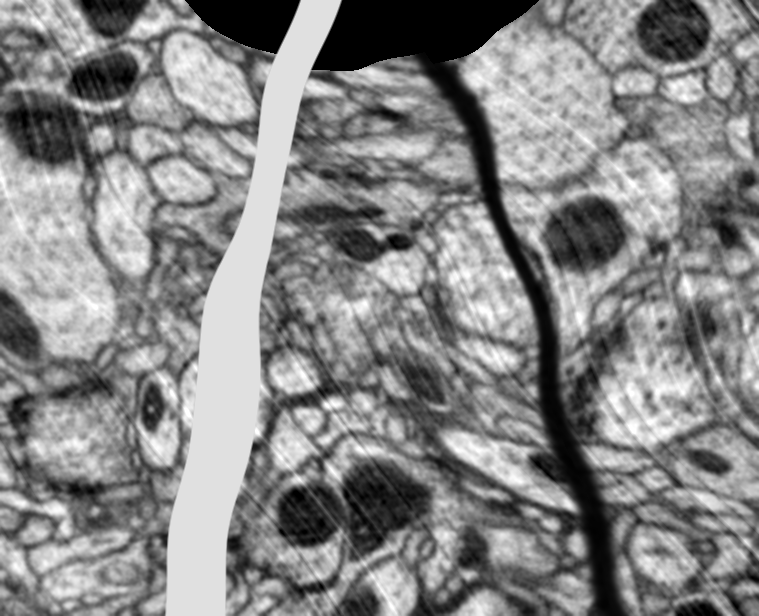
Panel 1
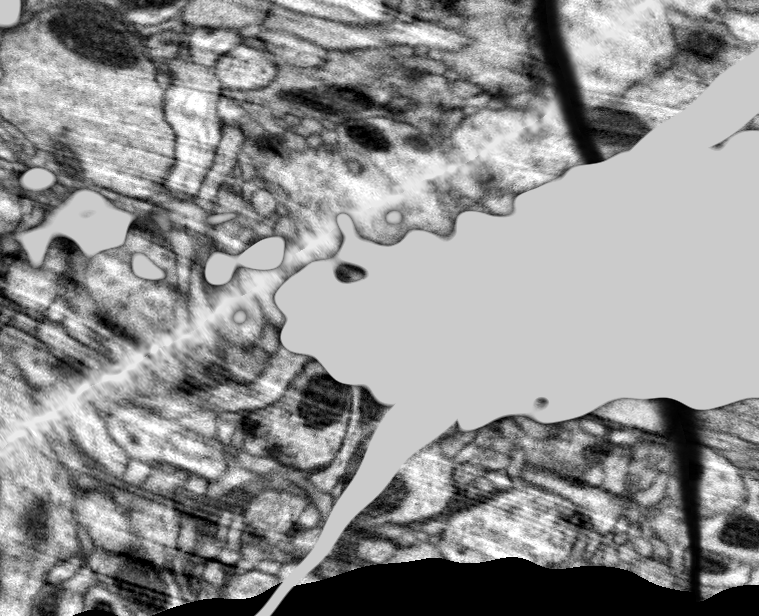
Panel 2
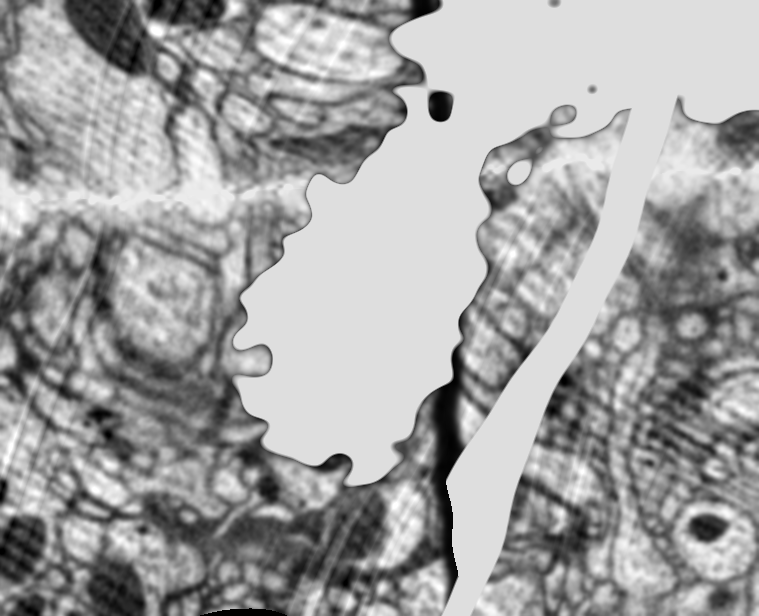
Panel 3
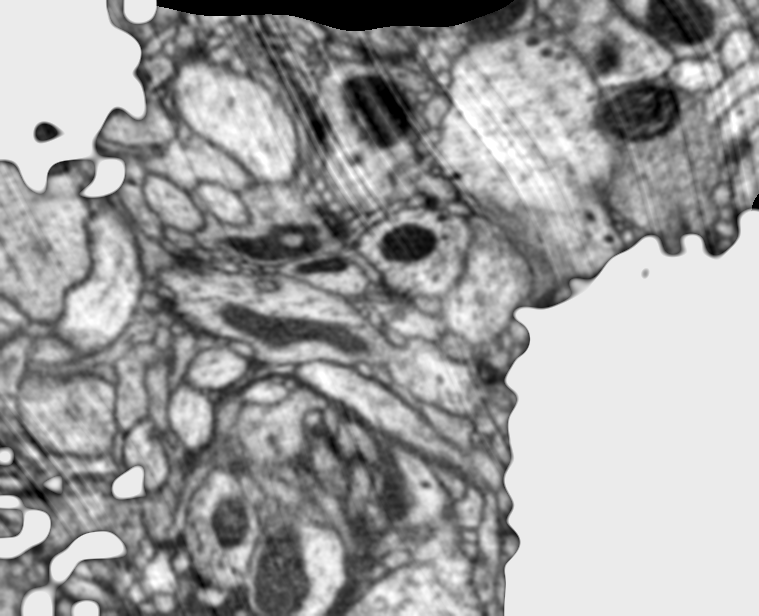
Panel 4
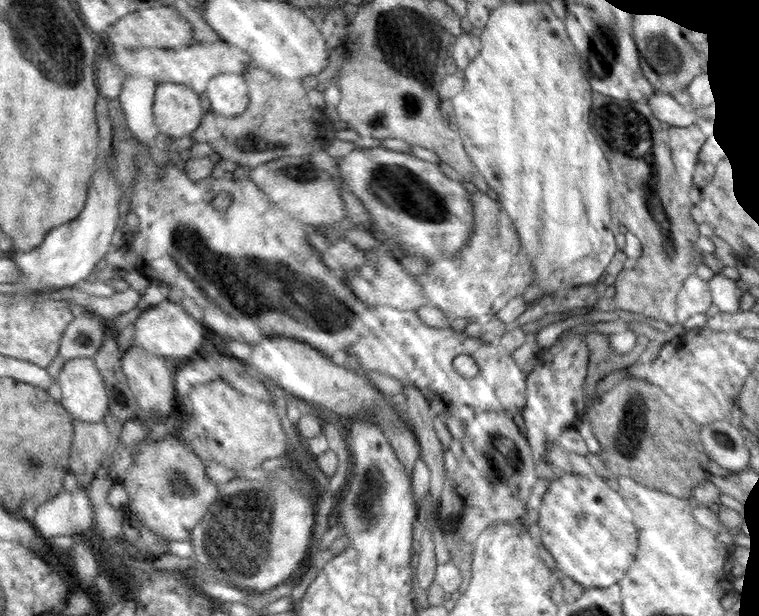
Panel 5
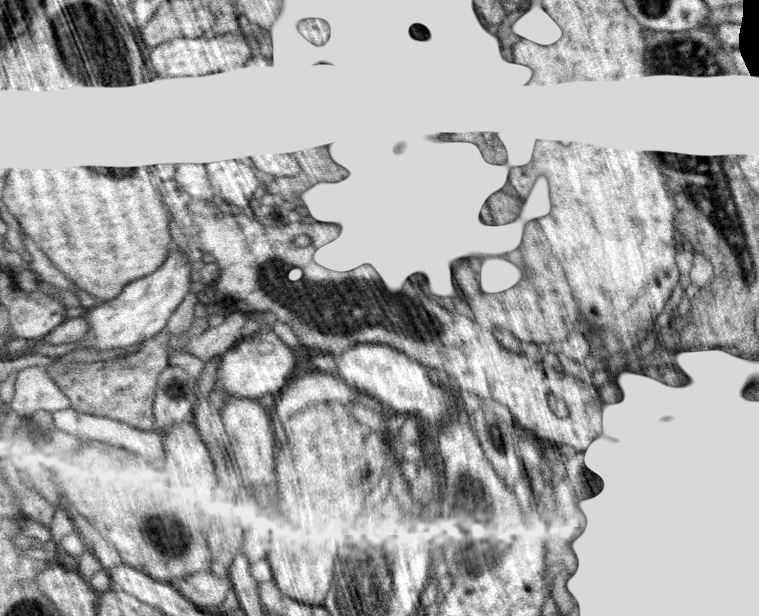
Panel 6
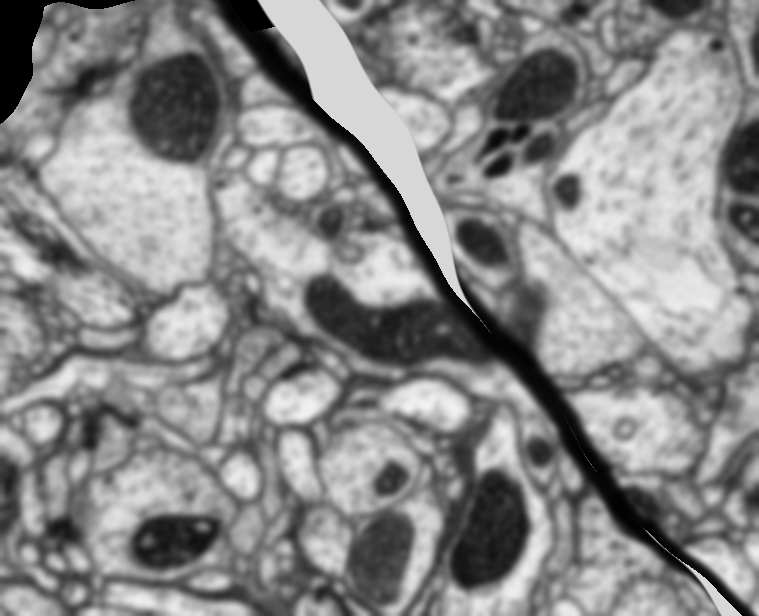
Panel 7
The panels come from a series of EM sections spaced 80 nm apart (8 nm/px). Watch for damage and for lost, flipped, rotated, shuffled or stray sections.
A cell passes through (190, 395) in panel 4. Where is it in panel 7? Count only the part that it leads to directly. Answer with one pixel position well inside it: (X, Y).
(295, 449)

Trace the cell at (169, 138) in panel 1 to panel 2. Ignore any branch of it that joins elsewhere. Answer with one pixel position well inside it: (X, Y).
(208, 44)

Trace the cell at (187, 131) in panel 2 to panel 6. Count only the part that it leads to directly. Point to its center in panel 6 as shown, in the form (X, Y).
(136, 314)

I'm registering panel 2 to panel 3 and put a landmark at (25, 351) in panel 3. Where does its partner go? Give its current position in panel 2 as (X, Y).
(6, 312)

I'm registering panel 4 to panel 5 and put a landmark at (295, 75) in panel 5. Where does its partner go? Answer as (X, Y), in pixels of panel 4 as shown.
(285, 187)

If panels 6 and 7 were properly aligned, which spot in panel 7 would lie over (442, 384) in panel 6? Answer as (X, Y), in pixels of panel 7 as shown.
(492, 413)

